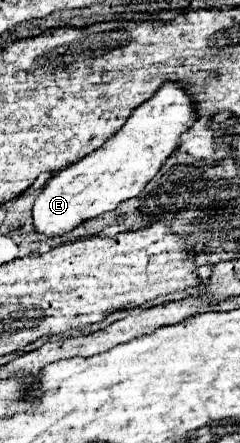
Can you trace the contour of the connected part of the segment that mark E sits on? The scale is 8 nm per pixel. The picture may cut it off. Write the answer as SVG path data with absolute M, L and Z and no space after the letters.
M164 83L100 149L52 175L32 207L34 229L46 237L60 237L88 219L114 211L122 201L138 197L160 171L162 163L176 151L180 135L188 131L194 121L196 111L188 93L180 89L180 83Z

